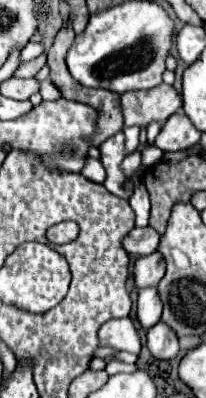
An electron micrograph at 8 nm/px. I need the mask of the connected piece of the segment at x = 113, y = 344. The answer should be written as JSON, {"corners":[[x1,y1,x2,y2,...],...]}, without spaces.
{"corners":[[130,318,108,320,106,324,102,324,98,330,98,340,100,340,100,346,108,346,118,352,124,350,124,352,138,354,142,348,138,330]]}

